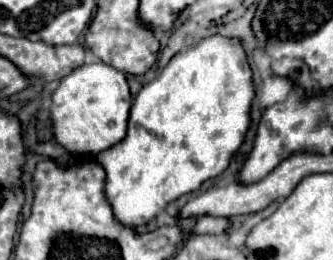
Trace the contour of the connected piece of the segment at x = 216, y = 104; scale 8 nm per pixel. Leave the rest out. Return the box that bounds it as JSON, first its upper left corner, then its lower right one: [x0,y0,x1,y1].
[97,36,253,228]

